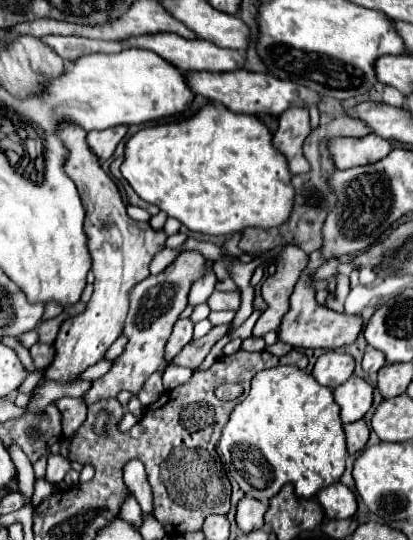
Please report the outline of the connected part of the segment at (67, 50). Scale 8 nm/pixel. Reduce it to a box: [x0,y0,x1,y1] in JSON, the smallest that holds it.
[43,35,123,61]

